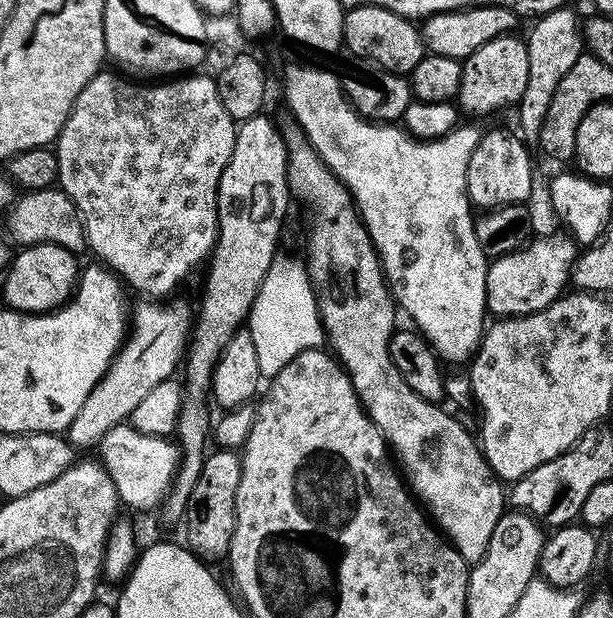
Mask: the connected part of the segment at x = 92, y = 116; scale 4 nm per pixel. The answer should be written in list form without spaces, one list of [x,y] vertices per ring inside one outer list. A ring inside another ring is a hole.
[[[102,69],[93,75],[88,81],[85,88],[79,93],[79,97],[73,103],[73,112],[67,117],[67,121],[63,125],[63,129],[57,135],[55,140],[55,150],[57,152],[57,183],[59,184],[61,190],[67,193],[67,197],[75,205],[77,214],[81,217],[81,224],[85,230],[85,246],[91,252],[94,251],[98,255],[100,262],[104,266],[108,267],[110,271],[116,273],[130,288],[138,287],[141,291],[146,291],[146,296],[149,297],[169,297],[173,290],[176,289],[177,283],[181,283],[201,262],[204,264],[206,260],[212,256],[216,246],[217,246],[217,205],[216,205],[216,195],[219,189],[219,179],[223,175],[224,169],[227,167],[227,163],[231,161],[232,150],[235,149],[235,141],[237,135],[238,124],[233,120],[231,116],[227,113],[227,109],[223,109],[223,101],[219,101],[219,89],[217,88],[216,78],[210,77],[209,79],[205,75],[197,75],[201,73],[193,73],[188,77],[177,77],[172,81],[157,81],[154,87],[144,87],[141,83],[128,83],[125,79],[120,79],[117,75],[112,75],[108,69]]]

